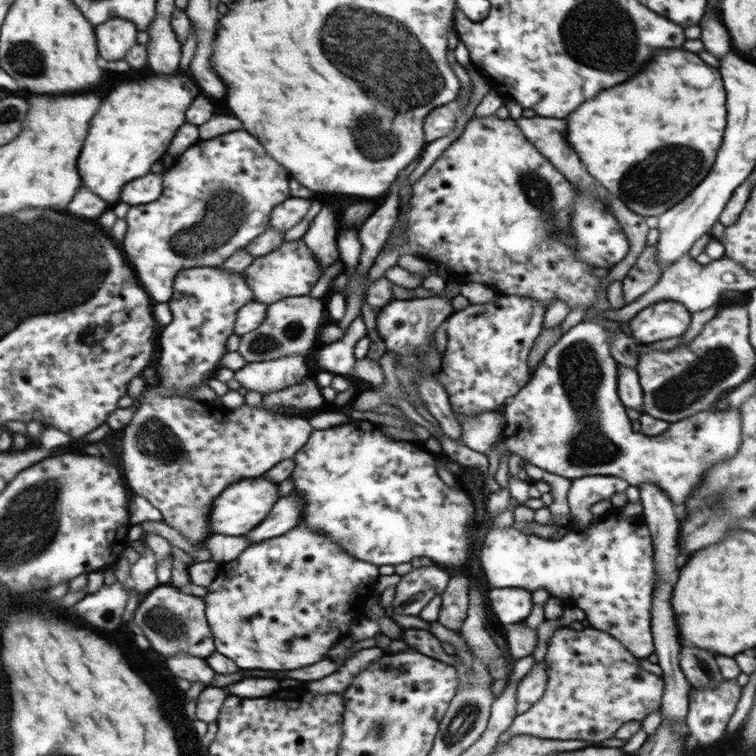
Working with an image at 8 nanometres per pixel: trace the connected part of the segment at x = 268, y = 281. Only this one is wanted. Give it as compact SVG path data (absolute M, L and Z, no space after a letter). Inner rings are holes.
M304 238L285 242L274 252L256 259L245 274L248 284L256 292L256 301L268 305L276 304L285 298L312 294L321 276L316 254Z

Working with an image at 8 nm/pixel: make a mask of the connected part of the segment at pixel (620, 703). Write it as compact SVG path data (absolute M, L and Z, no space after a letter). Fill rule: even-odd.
M570 626L556 629L548 639L545 660L548 683L544 695L526 712L516 715L510 728L498 737L497 743L509 742L516 734L532 734L538 738L588 741L592 745L601 745L608 738L620 734L620 726L628 726L628 722L642 722L648 714L661 709L664 694L662 676L642 668L639 657L632 654L620 639L606 631L592 626L582 630L574 630Z

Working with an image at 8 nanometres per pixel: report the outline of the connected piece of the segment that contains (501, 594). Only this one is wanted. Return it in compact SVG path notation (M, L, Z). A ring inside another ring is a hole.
M489 588L490 608L505 626L523 622L532 614L532 592L524 588Z

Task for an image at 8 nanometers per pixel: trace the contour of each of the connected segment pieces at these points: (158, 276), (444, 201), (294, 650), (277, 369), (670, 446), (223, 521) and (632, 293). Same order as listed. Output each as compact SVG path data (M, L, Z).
M238 130L202 141L178 158L178 164L166 176L166 192L158 202L134 206L127 216L130 222L125 252L139 279L158 303L172 301L176 278L182 270L197 267L222 267L238 250L246 249L270 227L276 207L293 197L292 174L284 164L268 154L264 144L250 132Z
M496 115L475 118L473 117L467 123L466 129L462 134L446 148L442 154L437 158L433 165L419 178L417 182L412 185L412 197L410 197L410 209L408 209L407 216L402 215L402 218L407 218L406 223L406 243L402 247L396 247L394 251L382 251L375 258L375 264L369 269L368 279L366 285L364 285L361 315L366 327L368 329L368 339L370 344L370 352L366 357L371 360L380 360L381 356L385 353L385 342L377 334L376 330L376 317L377 313L370 304L366 301L366 292L371 286L372 282L376 282L378 278L385 276L386 269L397 265L398 258L402 254L412 254L424 258L432 258L432 260L438 260L438 263L442 262L442 265L446 264L446 267L450 266L453 272L462 272L462 274L472 274L472 272L478 272L478 280L476 282L483 283L497 294L497 295L516 295L526 296L528 298L534 298L536 302L540 302L542 306L550 306L554 300L562 300L568 304L570 310L578 308L578 306L586 306L586 308L592 307L592 304L598 302L598 292L602 288L602 277L596 276L596 267L583 262L578 255L576 255L576 239L572 237L572 226L570 226L570 218L572 218L572 212L574 212L574 200L576 200L576 192L572 188L572 182L568 182L564 178L564 174L545 156L536 146L532 143L526 135L520 131L520 128L516 125L515 120L510 118L501 120Z
M300 524L297 528L289 531L288 534L272 540L266 540L266 542L260 542L258 544L250 545L241 558L233 560L232 562L224 562L220 558L219 575L216 577L214 584L212 584L212 591L205 597L208 607L208 618L211 621L211 626L215 631L217 640L217 650L233 658L241 666L242 670L298 670L299 668L306 668L312 666L322 660L322 654L326 654L342 634L348 632L348 626L360 618L364 614L364 608L362 604L370 598L372 594L372 586L376 584L378 580L378 568L370 562L362 562L362 560L356 558L354 555L348 554L342 546L338 546L334 540L325 538L317 531L310 529L307 525Z
M286 356L278 360L248 363L236 372L235 378L249 391L256 390L262 395L280 392L300 384L308 373L308 358Z
M583 320L566 331L560 340L547 350L546 356L536 366L532 378L516 393L502 410L505 419L503 430L506 448L524 458L527 464L539 467L545 472L556 474L570 480L585 476L614 476L620 477L632 486L640 483L656 483L667 493L668 499L674 502L676 514L680 516L686 501L703 475L716 462L736 456L743 444L743 419L740 418L740 408L718 410L712 405L706 410L700 410L688 418L670 423L668 430L659 436L650 436L646 440L632 440L636 436L644 436L630 428L630 418L618 398L619 393L619 363L614 359L610 350L612 333L592 321Z
M264 477L248 478L228 486L228 490L214 502L214 511L210 517L213 535L245 536L266 521L276 503L281 500L279 484Z
M656 244L646 246L622 282L624 307L650 290L662 276L656 256Z

